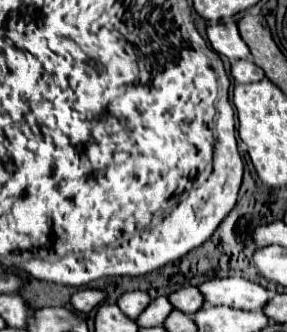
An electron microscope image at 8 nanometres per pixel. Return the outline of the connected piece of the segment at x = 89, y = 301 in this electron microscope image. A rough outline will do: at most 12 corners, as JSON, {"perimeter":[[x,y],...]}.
{"perimeter":[[85,288],[71,296],[71,306],[91,312],[105,298],[105,292]]}

